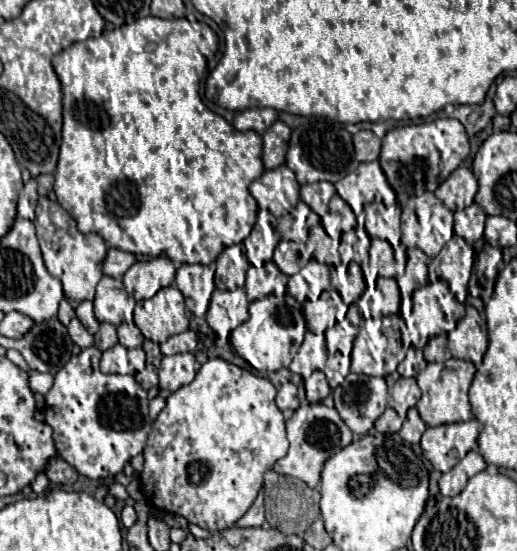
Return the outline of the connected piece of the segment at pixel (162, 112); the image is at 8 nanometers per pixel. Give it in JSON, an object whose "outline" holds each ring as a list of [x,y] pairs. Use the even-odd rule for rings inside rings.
{"outline":[[[148,16],[136,20],[134,24],[124,24],[114,30],[106,30],[102,32],[100,38],[88,38],[84,42],[76,42],[52,58],[52,66],[60,78],[62,94],[64,94],[62,96],[64,128],[62,128],[62,144],[60,144],[60,160],[56,168],[54,192],[60,206],[64,206],[68,214],[76,218],[80,232],[84,234],[96,232],[112,248],[120,248],[132,254],[148,254],[148,256],[166,254],[170,260],[182,264],[212,264],[226,246],[238,244],[250,234],[256,222],[258,204],[250,196],[248,186],[264,172],[263,161],[260,158],[262,138],[254,130],[246,130],[246,132],[236,130],[222,116],[216,116],[212,110],[208,110],[200,100],[199,85],[206,72],[206,58],[207,60],[214,58],[217,50],[217,36],[205,23],[190,22],[186,18],[164,20],[164,18]]]}

